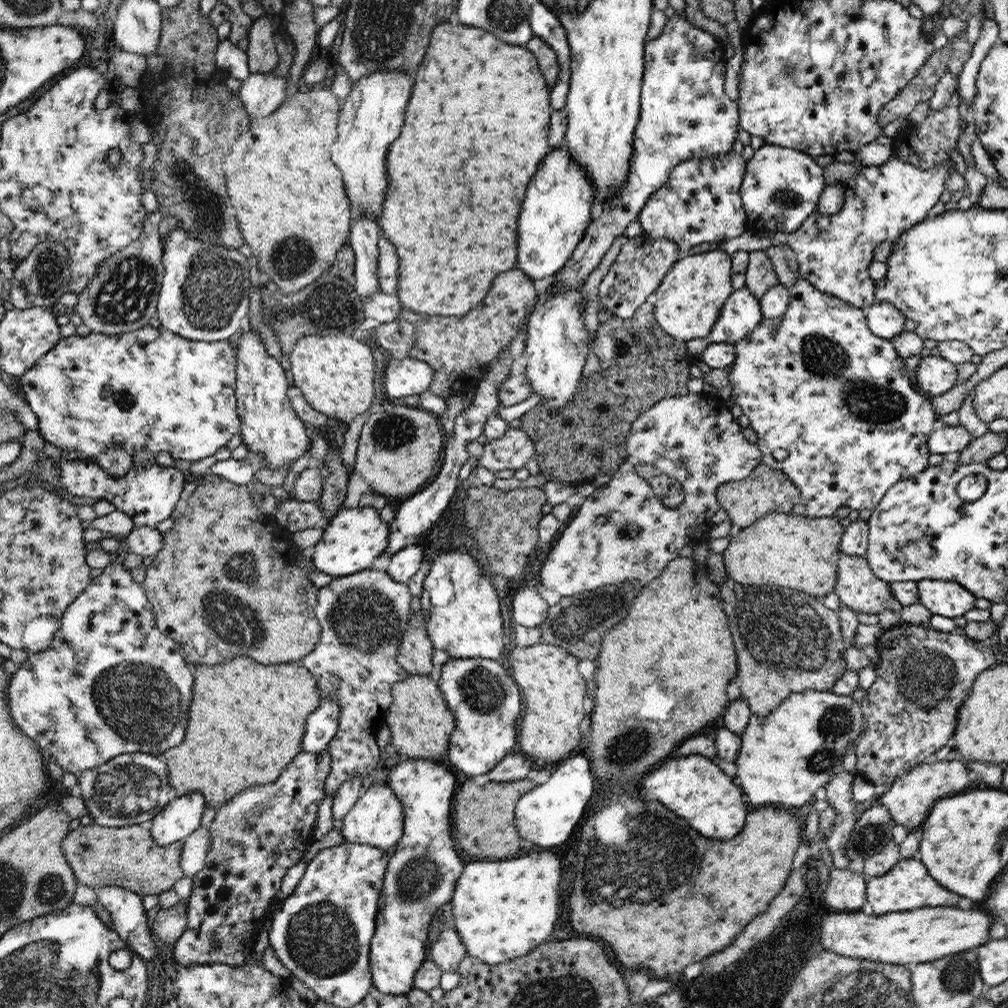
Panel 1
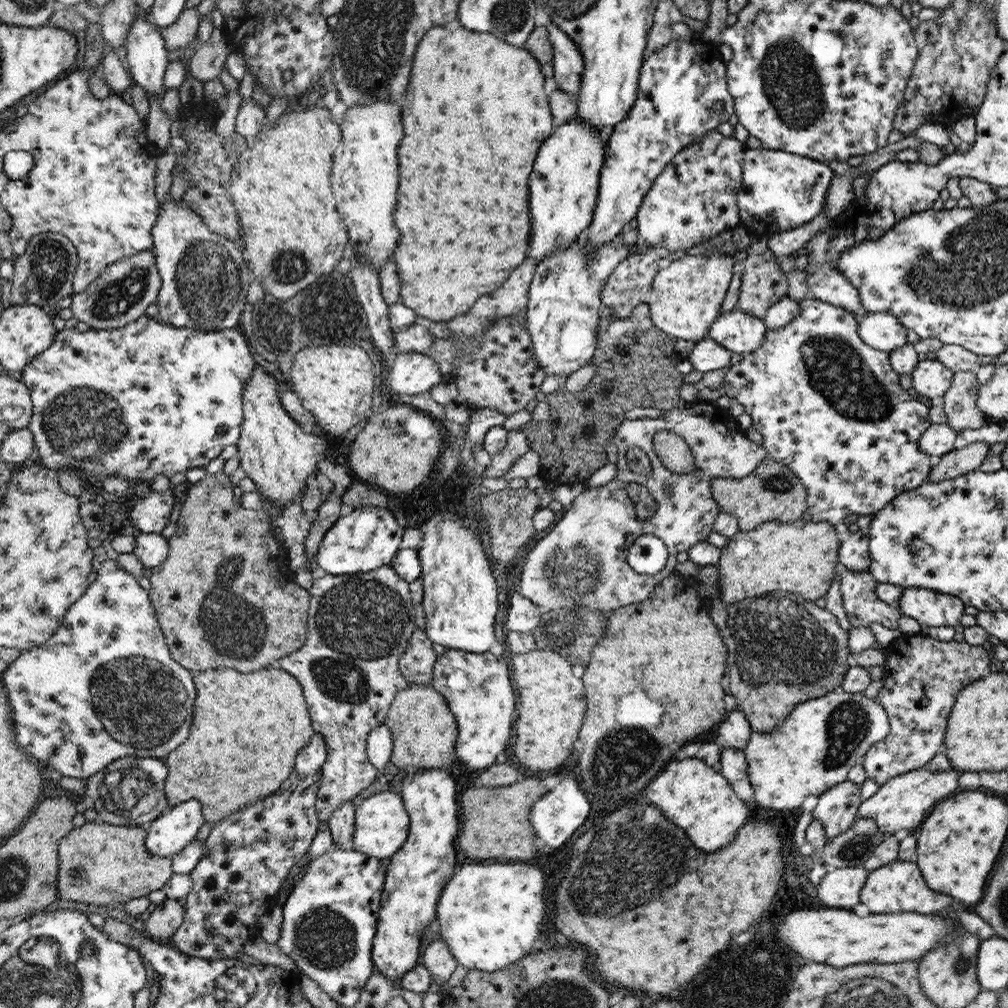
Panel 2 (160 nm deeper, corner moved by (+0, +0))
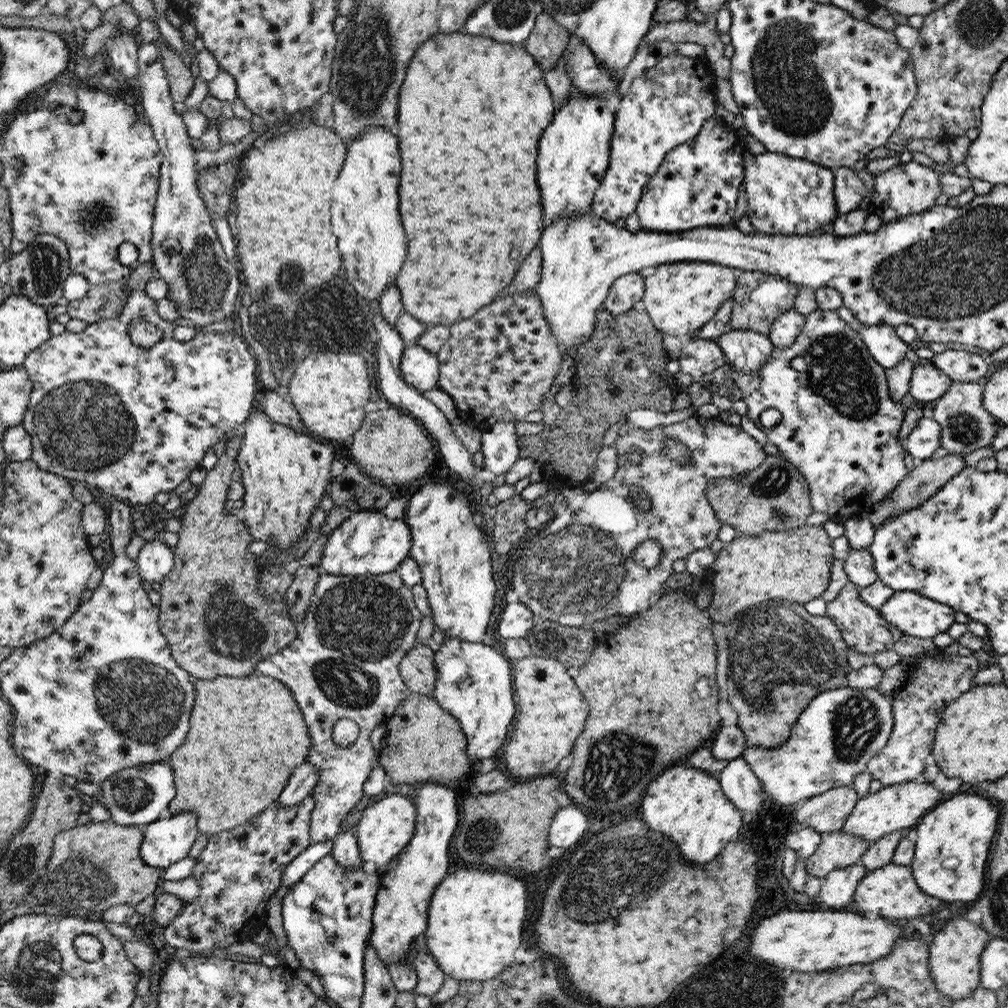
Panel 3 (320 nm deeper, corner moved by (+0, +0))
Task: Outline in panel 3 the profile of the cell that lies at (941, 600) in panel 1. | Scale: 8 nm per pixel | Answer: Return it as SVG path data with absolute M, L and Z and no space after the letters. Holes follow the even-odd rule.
M910 590L895 591L879 610L899 632L918 638L934 638L955 623L953 608Z

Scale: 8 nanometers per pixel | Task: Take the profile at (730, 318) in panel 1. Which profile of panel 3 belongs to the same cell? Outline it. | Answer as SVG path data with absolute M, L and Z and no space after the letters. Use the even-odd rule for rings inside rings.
M731 330L718 338L719 347L730 362L730 369L741 374L759 372L773 354L773 341L753 330Z

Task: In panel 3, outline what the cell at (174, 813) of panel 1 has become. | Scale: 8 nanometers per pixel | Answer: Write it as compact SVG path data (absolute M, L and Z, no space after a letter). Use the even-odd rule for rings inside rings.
M181 812L145 826L142 856L150 866L168 869L190 856L200 838L199 816Z

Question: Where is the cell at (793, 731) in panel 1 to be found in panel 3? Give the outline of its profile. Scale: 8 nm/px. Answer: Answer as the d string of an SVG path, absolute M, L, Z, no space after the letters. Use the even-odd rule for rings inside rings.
M838 687L818 694L797 718L793 734L777 748L750 746L741 754L776 806L794 806L802 798L812 798L840 786L851 786L855 777L868 769L875 754L892 737L895 725L892 698L878 689Z

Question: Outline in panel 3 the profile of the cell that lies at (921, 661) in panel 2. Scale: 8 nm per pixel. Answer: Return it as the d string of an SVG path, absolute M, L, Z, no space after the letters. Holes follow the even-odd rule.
M936 647L933 653L917 659L916 665L907 665L907 681L891 697L895 718L892 737L885 748L875 754L868 764L867 771L873 780L881 782L884 787L910 782L924 773L925 760L932 754L936 742L941 713L972 688L972 680L980 670L976 657L972 654L951 655L951 648ZM943 656L946 659L942 659Z

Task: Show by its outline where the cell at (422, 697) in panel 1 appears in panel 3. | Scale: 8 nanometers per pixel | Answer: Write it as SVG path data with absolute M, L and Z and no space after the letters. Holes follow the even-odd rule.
M412 692L386 721L386 727L388 736L386 746L380 752L379 764L393 785L408 784L418 788L420 784L433 782L453 786L453 782L460 781L470 770L466 758L466 734L462 734L458 719L436 699Z

